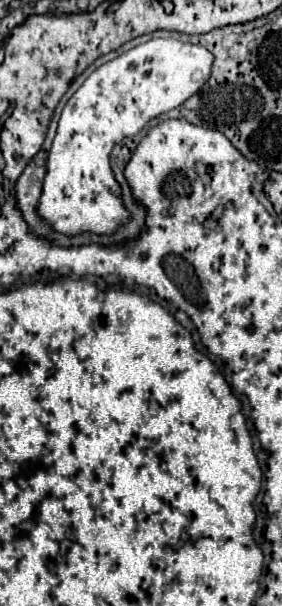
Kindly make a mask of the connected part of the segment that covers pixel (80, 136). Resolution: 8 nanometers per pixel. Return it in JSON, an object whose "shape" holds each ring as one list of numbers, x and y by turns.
{"shape":[[154,38,96,68,62,110,56,138,46,160,46,176,36,204,36,216,66,236,78,236,82,232,112,236,130,218,130,212,122,202,122,188,110,168,110,152,114,144,130,134,138,134,152,118,178,108,184,100,196,94,210,78,212,60,214,56,202,46,184,44,174,38]]}

